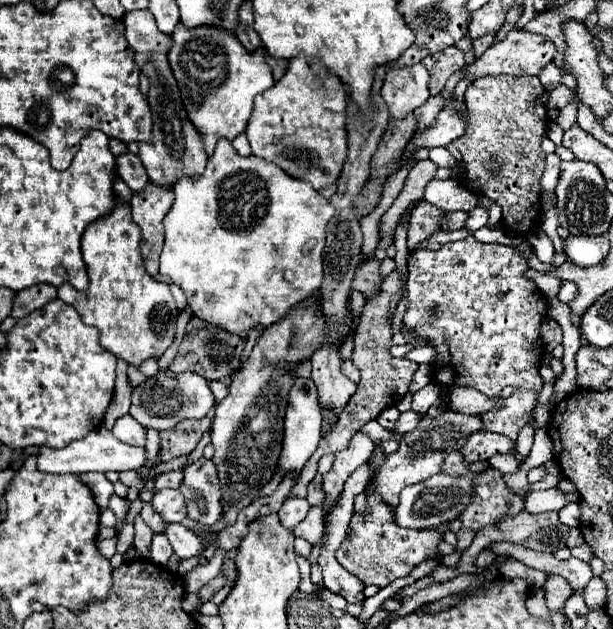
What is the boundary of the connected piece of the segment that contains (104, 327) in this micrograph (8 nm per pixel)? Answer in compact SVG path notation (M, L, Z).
M117 202L115 210L107 218L93 222L81 238L89 288L85 292L77 292L69 284L57 288L57 298L73 306L85 324L99 330L101 348L135 368L149 358L161 358L173 344L175 318L179 314L169 286L145 272L139 242L141 230L131 220L131 208Z

